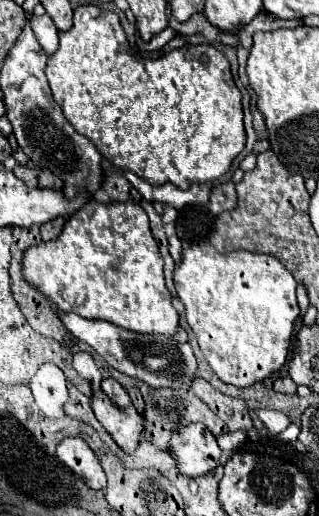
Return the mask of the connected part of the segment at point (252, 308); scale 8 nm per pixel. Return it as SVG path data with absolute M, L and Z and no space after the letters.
M192 244L182 252L174 284L202 354L222 382L246 386L282 368L300 308L296 302L296 282L280 260L246 250L220 254L212 246Z

